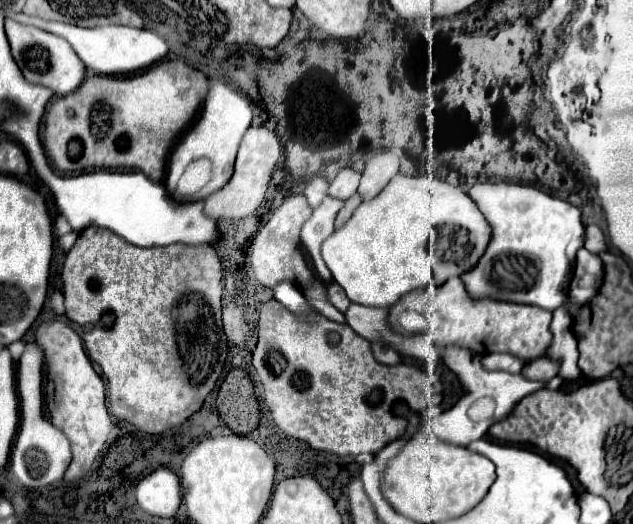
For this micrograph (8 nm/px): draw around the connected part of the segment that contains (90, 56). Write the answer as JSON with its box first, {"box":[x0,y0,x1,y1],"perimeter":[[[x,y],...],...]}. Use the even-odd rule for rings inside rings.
{"box":[32,16,168,76],"perimeter":[[[32,16],[32,26],[52,32],[56,36],[66,38],[80,60],[86,64],[86,68],[94,74],[104,74],[104,76],[114,76],[114,74],[126,74],[126,72],[136,72],[142,68],[148,68],[150,64],[162,60],[168,52],[166,42],[150,32],[150,30],[138,30],[130,26],[98,26],[98,28],[80,28],[64,22],[46,22],[36,16]]]}

